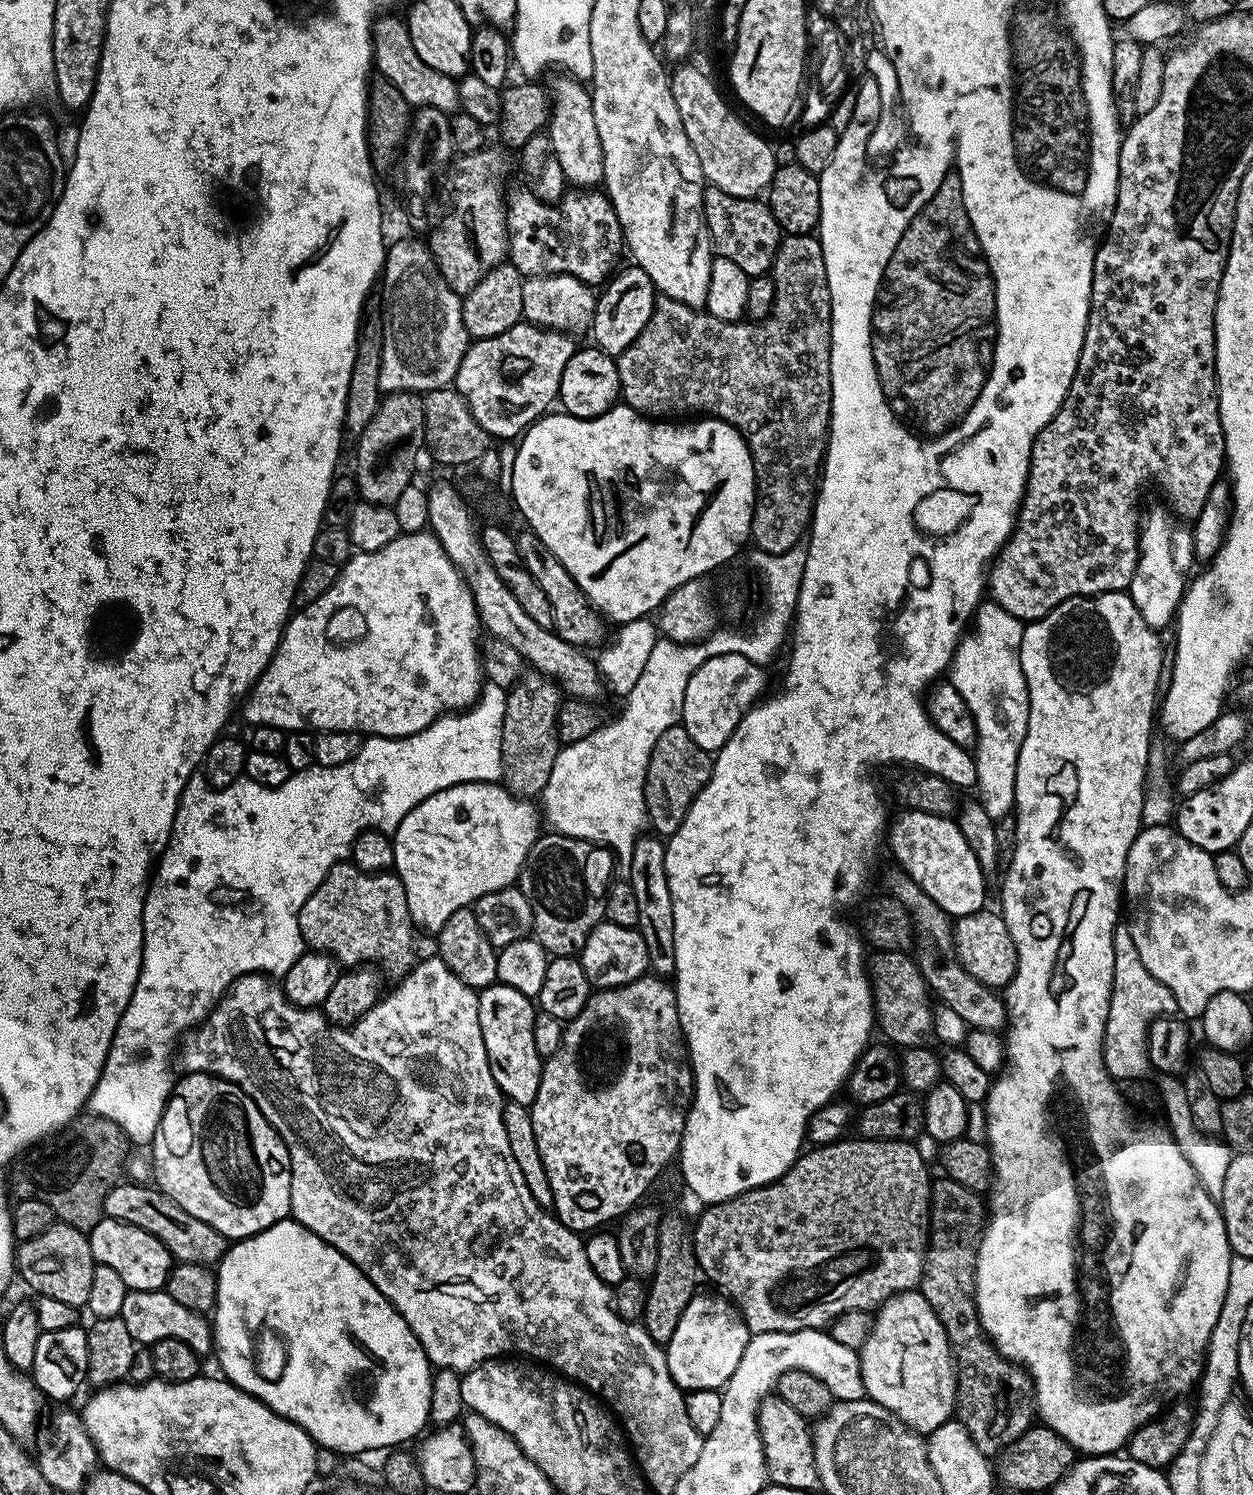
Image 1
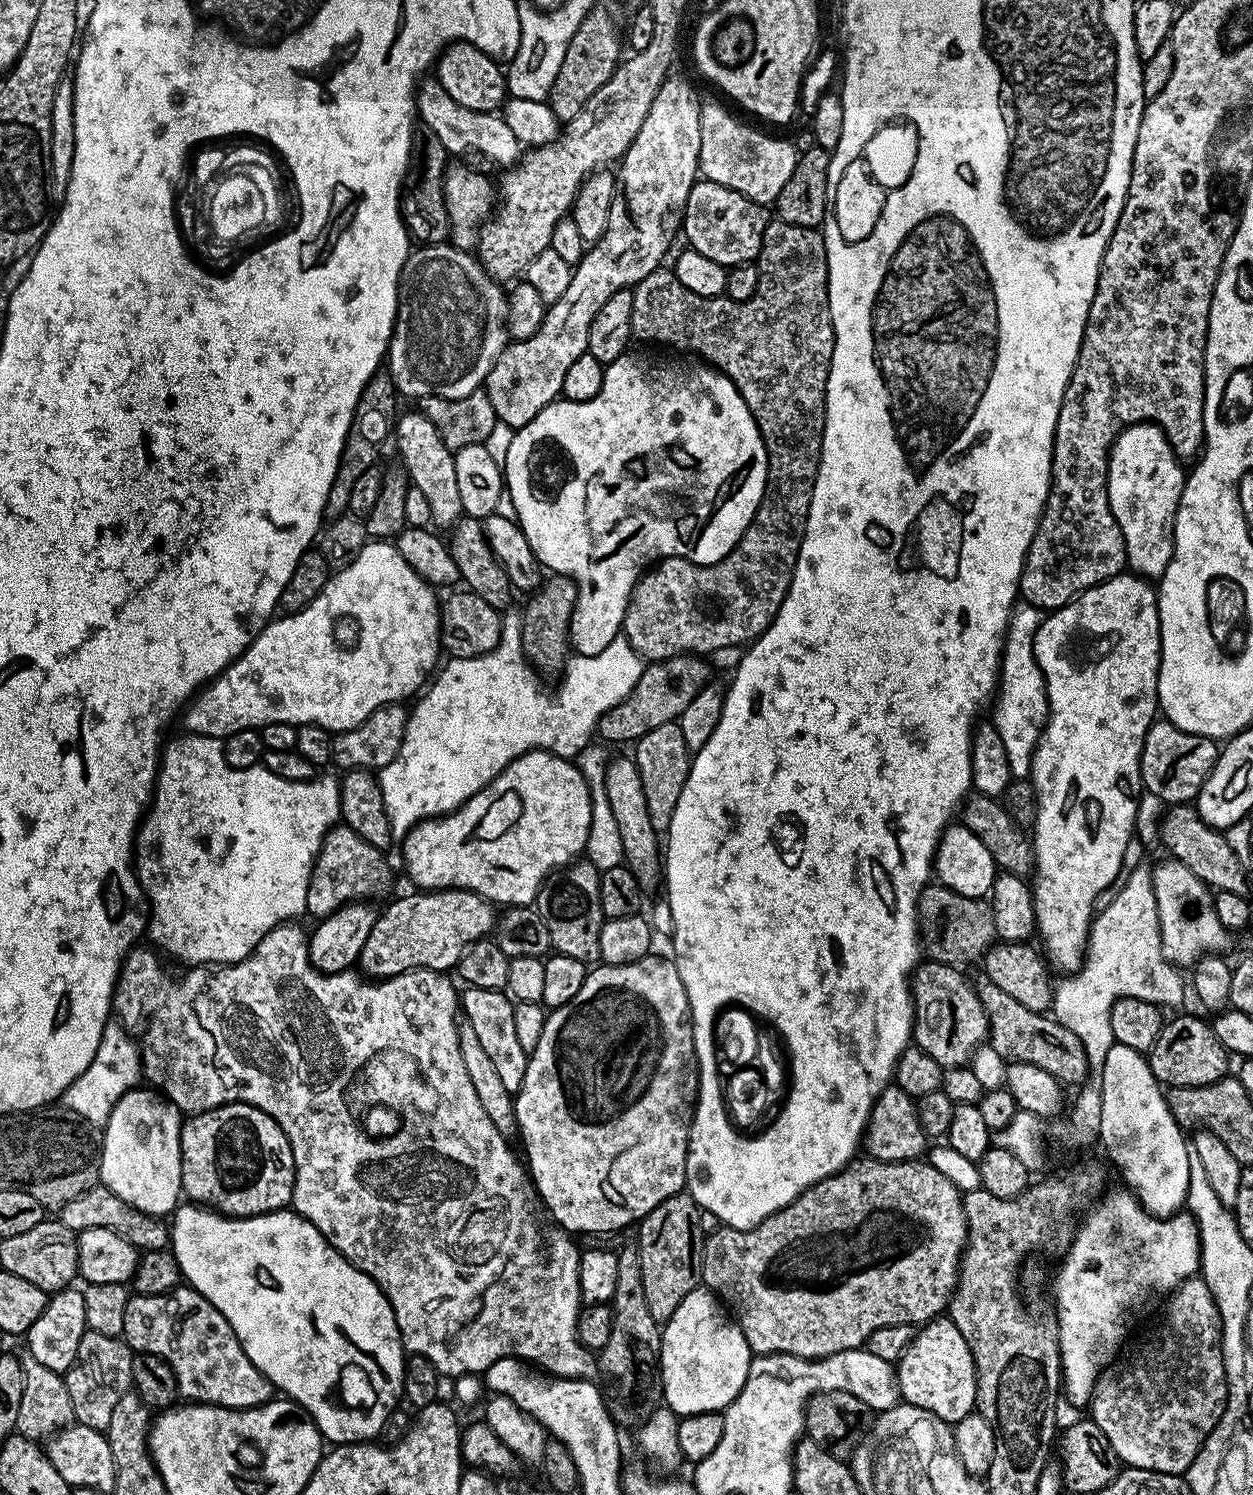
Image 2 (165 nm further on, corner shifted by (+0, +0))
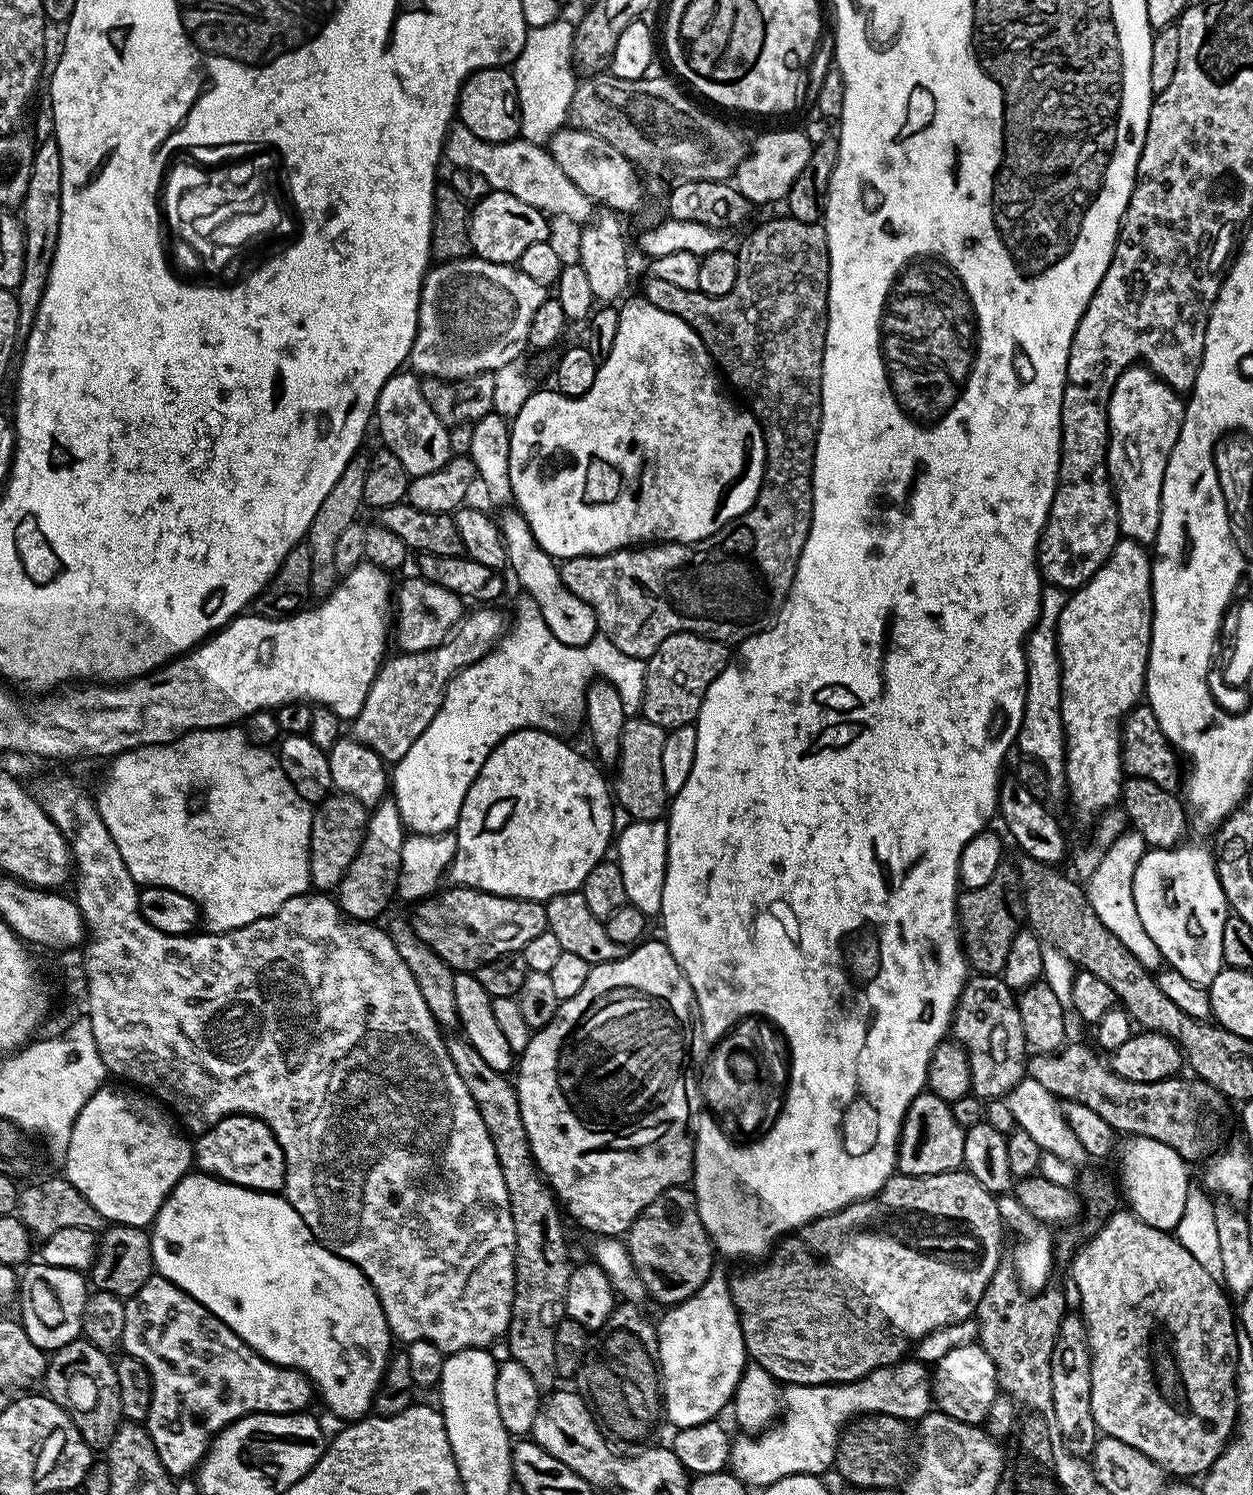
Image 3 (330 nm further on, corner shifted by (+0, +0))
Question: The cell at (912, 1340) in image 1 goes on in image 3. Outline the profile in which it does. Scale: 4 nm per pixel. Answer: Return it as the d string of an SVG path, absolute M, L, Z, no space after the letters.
M979 1342L950 1350L946 1358L935 1364L931 1378L934 1404L939 1411L963 1424L980 1426L987 1421L990 1406L998 1395L998 1385L994 1362L990 1362L990 1354L986 1354Z

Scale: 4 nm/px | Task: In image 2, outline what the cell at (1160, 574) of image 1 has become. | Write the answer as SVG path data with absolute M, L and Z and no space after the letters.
M1154 422L1128 425L1128 427L1123 428L1121 432L1116 435L1115 442L1112 444L1112 447L1108 449L1108 501L1110 502L1110 510L1114 514L1114 518L1122 530L1127 567L1137 576L1159 578L1164 575L1166 566L1170 566L1170 558L1174 550L1174 538L1172 537L1174 534L1174 518L1176 517L1178 502L1180 501L1180 495L1184 489L1184 481L1186 479L1186 468L1183 468L1180 464L1183 464L1181 457L1177 456L1176 449L1172 443L1168 441L1167 434Z

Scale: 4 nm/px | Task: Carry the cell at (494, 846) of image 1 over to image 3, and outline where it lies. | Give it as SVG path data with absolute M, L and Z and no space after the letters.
M524 728L521 732L515 732L506 737L505 740L486 758L478 778L470 786L466 798L462 802L462 810L457 819L454 829L457 840L457 850L455 859L450 867L451 883L456 886L466 888L477 888L483 892L489 892L495 896L513 896L519 900L535 900L537 902L547 902L551 896L575 892L584 884L586 874L594 870L594 866L600 860L605 859L607 850L614 840L614 828L612 832L612 808L614 809L614 796L610 791L610 784L604 781L604 776L599 772L591 759L587 760L580 752L575 752L564 740L559 740L559 735L546 732L538 728Z

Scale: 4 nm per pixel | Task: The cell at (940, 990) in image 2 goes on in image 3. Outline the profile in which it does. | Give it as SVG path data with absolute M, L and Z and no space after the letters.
M976 974L965 984L960 1003L952 1013L951 1035L967 1050L970 1058L971 1095L979 1096L985 1102L1007 1097L1008 1093L1014 1090L1014 1086L1018 1086L1018 1082L1026 1076L1030 1049L1026 1034L1022 1030L1022 1014L1018 1014L1016 997L1017 993L1013 992L1010 986L1006 986L1003 975Z

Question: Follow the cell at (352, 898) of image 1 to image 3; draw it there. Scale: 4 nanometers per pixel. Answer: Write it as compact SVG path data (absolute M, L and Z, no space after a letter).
M333 794L315 805L310 826L310 846L308 847L308 878L316 890L336 890L346 874L350 862L360 849L364 829L368 823L369 809L360 802L343 794Z

